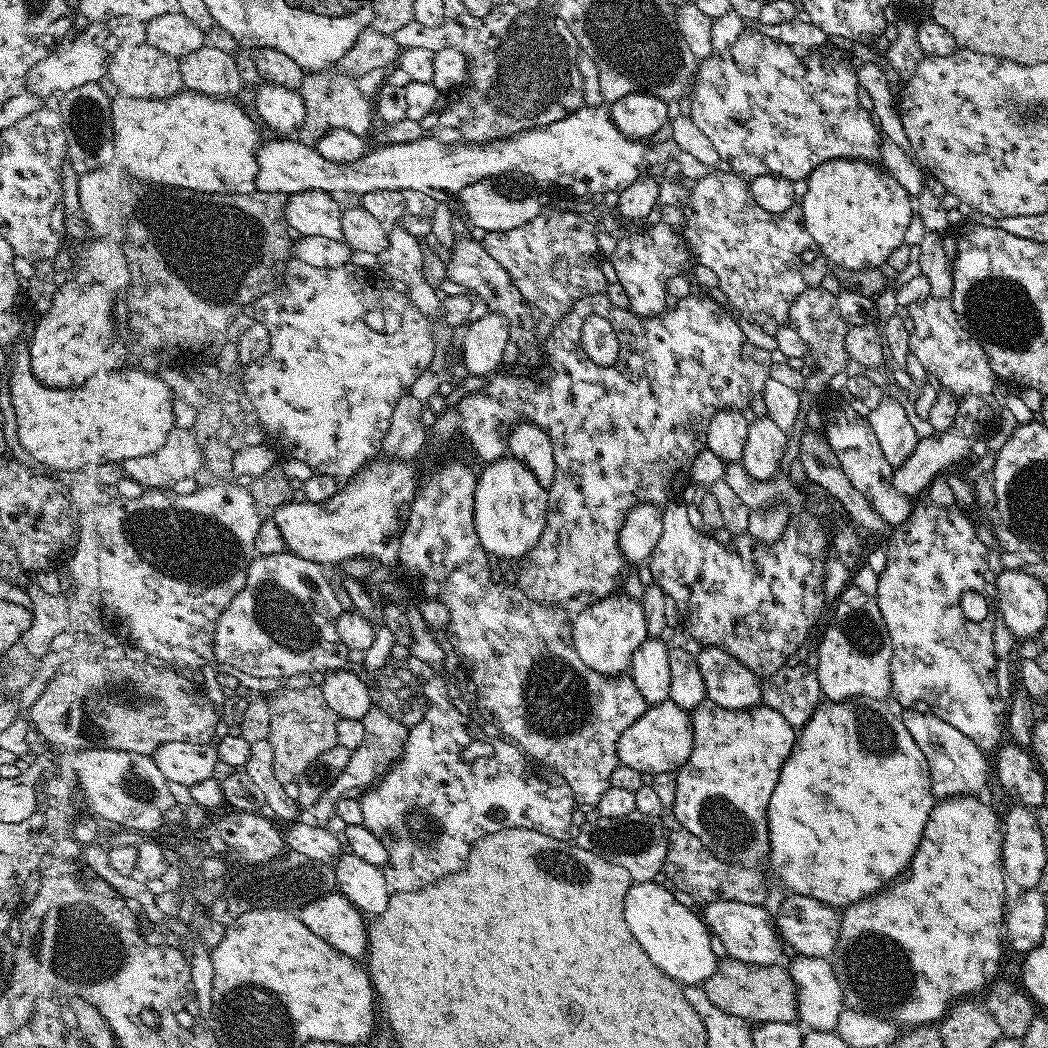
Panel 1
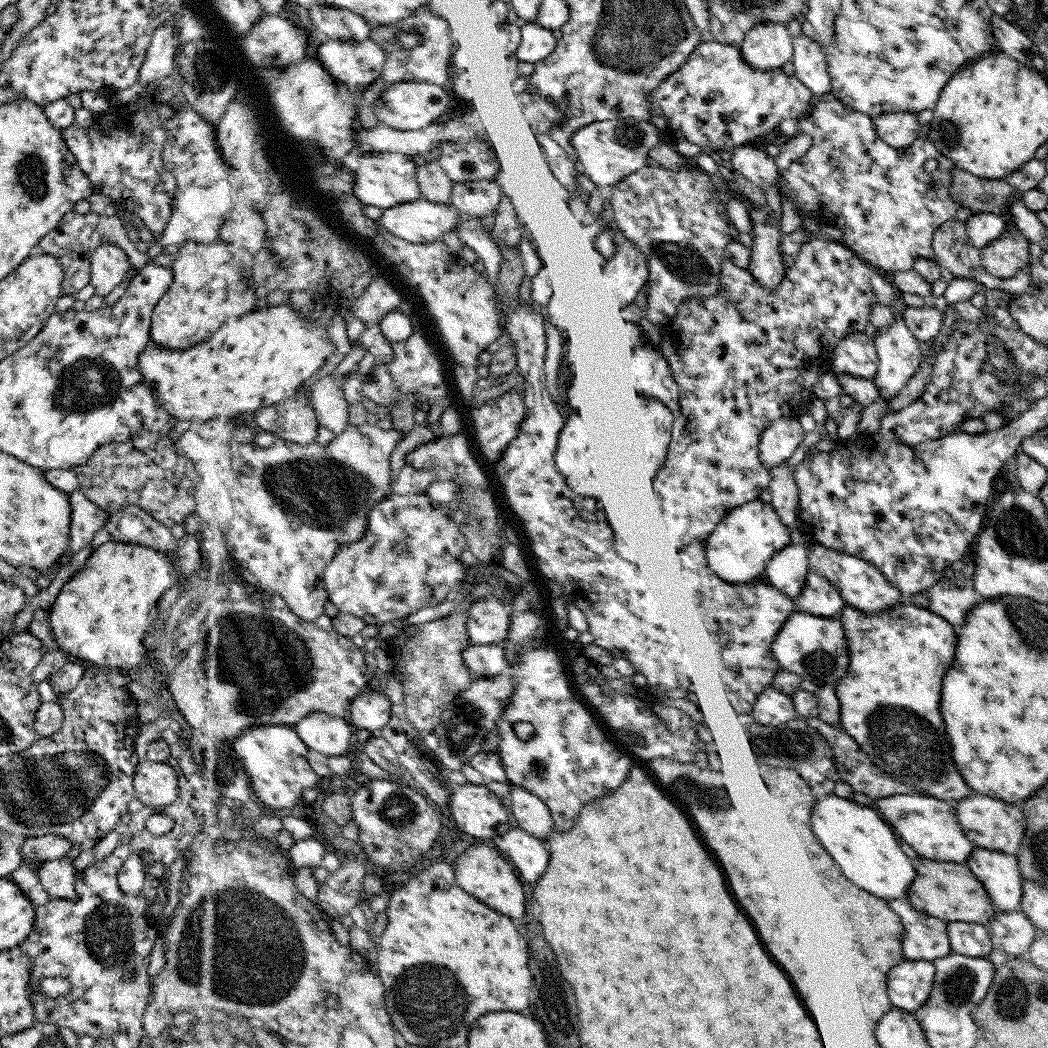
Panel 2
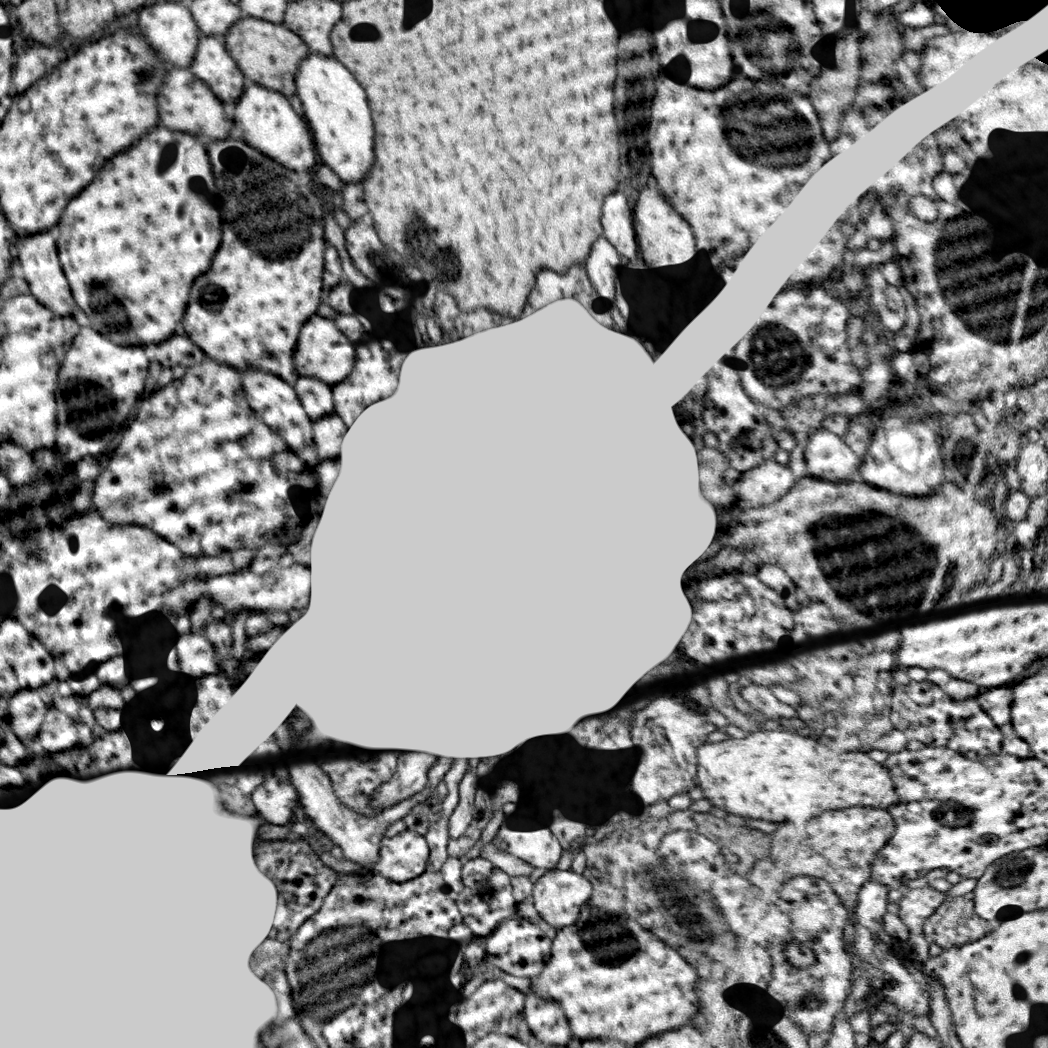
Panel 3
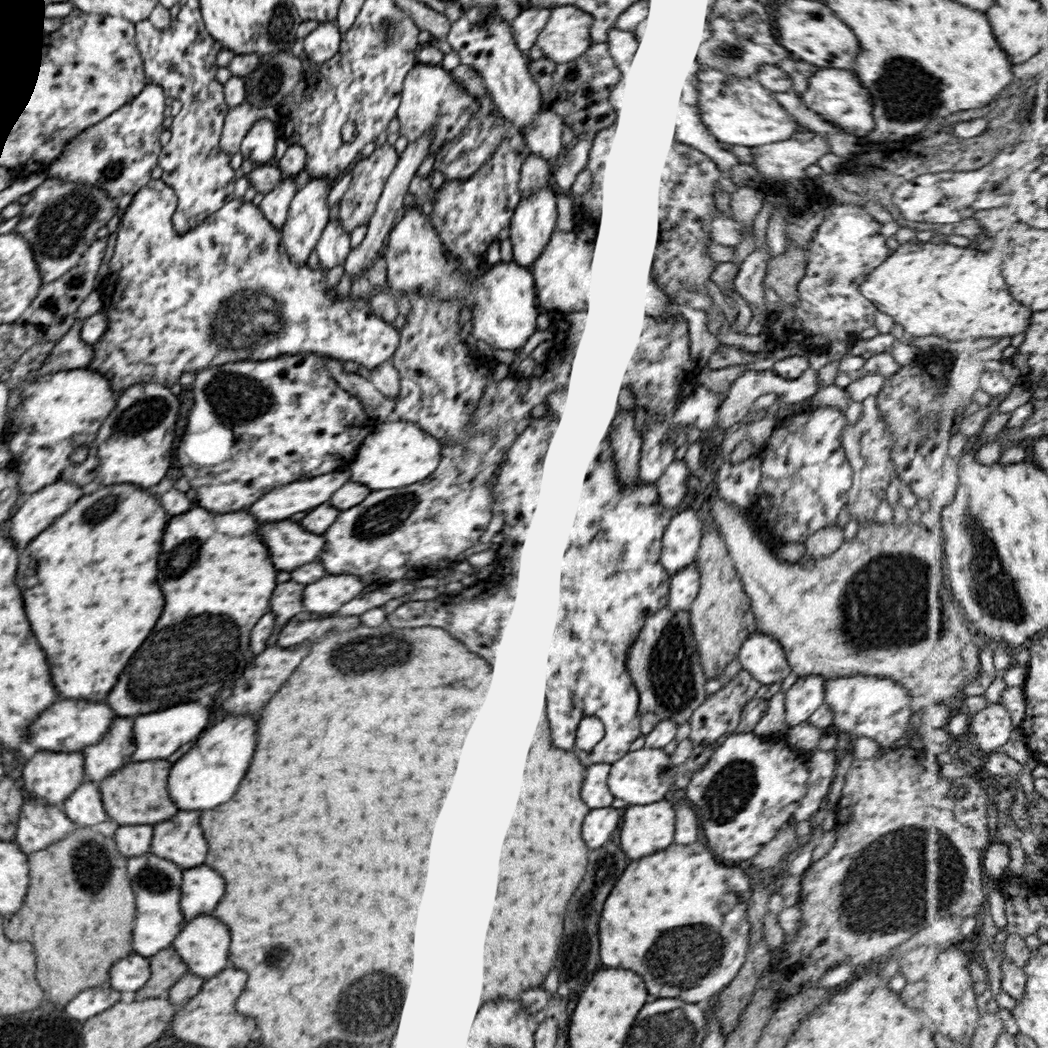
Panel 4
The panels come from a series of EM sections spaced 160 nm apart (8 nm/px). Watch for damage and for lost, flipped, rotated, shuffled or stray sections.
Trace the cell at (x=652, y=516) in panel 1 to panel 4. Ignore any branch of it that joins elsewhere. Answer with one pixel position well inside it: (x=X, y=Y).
(x=228, y=289)

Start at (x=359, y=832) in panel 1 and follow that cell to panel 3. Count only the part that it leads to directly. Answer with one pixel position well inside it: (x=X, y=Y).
(x=600, y=266)

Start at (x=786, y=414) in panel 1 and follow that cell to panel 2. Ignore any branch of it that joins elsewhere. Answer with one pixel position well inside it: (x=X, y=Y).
(x=925, y=323)

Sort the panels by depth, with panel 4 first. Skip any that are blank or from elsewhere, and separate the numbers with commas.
4, 3, 2, 1

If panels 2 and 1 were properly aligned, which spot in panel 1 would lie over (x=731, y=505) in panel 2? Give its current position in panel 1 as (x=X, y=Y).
(x=606, y=588)

